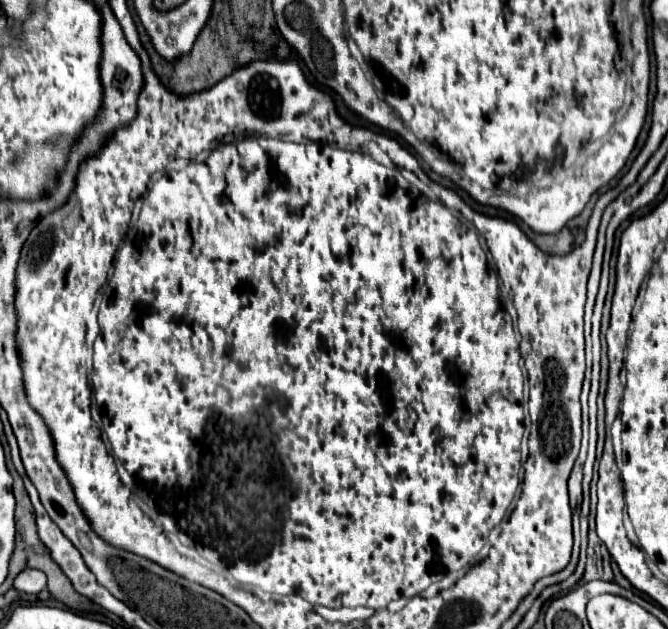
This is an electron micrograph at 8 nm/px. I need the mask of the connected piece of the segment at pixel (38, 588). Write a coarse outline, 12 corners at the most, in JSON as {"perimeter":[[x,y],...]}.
{"perimeter":[[26,568],[14,580],[14,590],[40,594],[46,576],[40,570]]}

